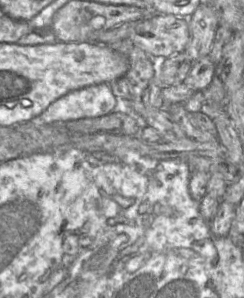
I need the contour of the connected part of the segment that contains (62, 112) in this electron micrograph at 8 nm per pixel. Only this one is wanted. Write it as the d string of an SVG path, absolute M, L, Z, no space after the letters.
M100 83L73 90L52 102L40 115L30 121L53 124L84 118L105 116L114 111L118 106L119 99L113 94L109 83Z

